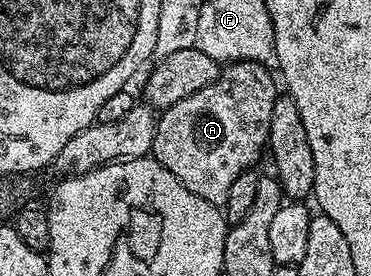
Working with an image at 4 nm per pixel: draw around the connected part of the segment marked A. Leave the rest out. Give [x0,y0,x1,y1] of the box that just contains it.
[151,62,277,208]

